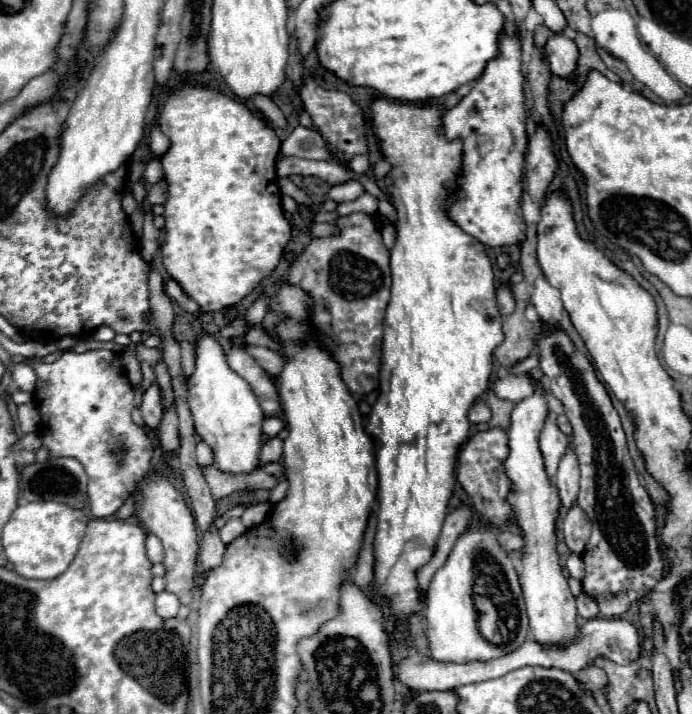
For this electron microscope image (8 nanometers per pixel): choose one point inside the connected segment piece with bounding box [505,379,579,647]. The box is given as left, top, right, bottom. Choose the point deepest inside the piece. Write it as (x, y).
(551, 608)

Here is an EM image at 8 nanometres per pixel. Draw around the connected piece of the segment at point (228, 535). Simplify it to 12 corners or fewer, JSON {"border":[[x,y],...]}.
{"border":[[231,519],[221,531],[221,541],[229,545],[245,533],[239,519]]}

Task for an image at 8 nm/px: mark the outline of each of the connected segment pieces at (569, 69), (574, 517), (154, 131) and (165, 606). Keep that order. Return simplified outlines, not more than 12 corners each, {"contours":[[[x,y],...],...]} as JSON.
{"contours":[[[563,33],[545,45],[555,75],[573,81],[577,47]],[[573,505],[563,519],[567,547],[583,553],[589,517]],[[159,127],[149,129],[149,149],[161,157],[169,139]],[[167,591],[157,593],[159,617],[173,619],[179,599]]]}

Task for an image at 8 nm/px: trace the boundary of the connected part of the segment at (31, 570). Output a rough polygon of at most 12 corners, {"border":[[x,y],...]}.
{"border":[[55,501],[21,503],[3,527],[25,579],[55,579],[89,517]]}

